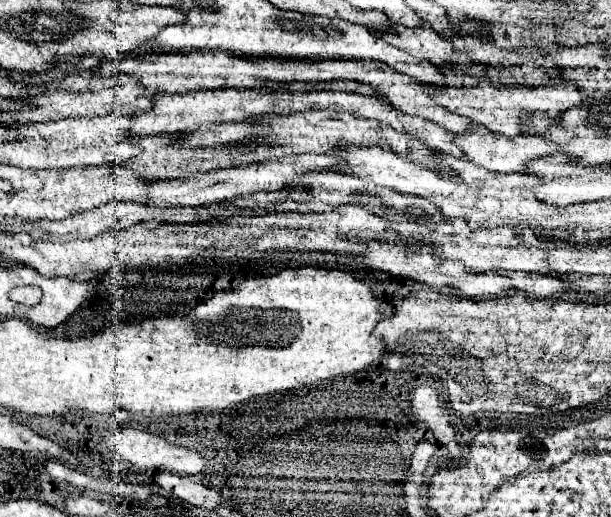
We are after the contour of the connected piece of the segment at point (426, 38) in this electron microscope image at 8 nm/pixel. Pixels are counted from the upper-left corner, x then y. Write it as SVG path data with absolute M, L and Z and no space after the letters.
M394 24L392 34L382 34L384 40L392 46L400 46L412 56L420 56L426 60L434 60L436 64L442 62L446 54L452 54L452 40L438 36L432 28L404 28Z

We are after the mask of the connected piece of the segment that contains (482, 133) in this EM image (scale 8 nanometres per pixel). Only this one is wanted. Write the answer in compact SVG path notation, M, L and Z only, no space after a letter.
M476 126L476 130L472 130L466 136L456 136L456 144L460 146L460 150L464 150L464 154L468 156L470 162L474 162L486 170L492 170L492 172L524 172L530 166L530 162L534 162L538 158L546 158L550 154L546 138L540 138L540 136L506 138L506 136L492 134L484 126Z

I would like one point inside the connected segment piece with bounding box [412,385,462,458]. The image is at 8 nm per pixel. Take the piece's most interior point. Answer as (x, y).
(427, 408)

